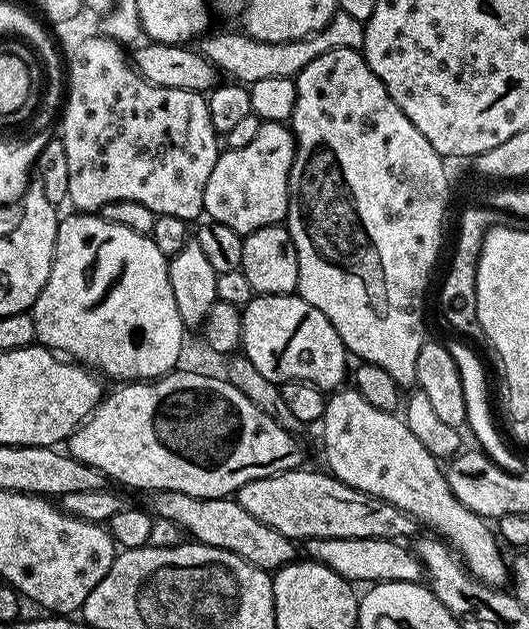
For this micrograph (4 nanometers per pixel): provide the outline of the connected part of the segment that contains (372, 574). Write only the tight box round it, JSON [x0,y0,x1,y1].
[308,539,423,585]

